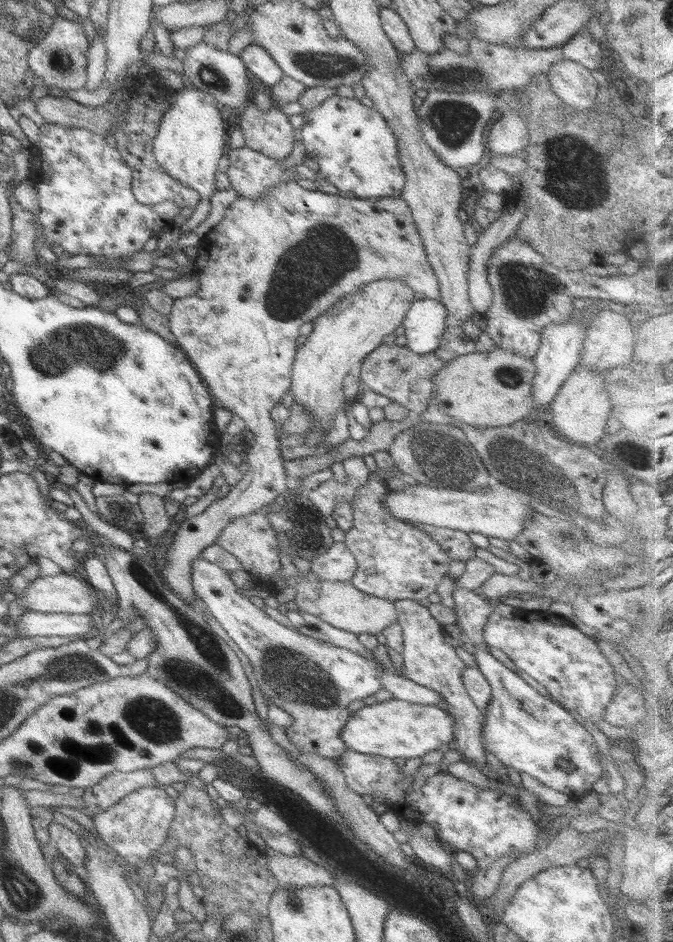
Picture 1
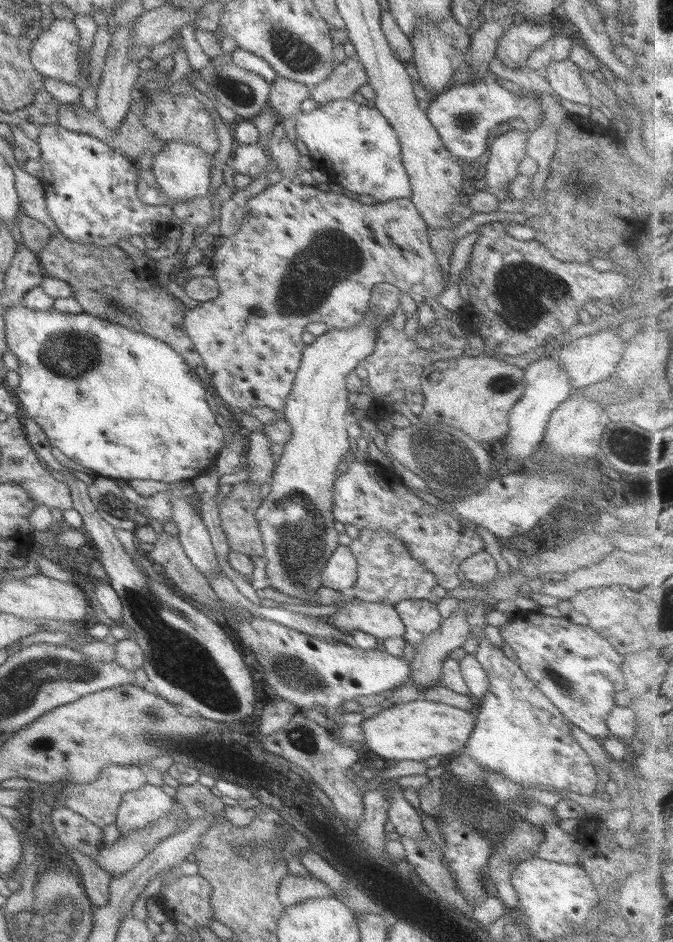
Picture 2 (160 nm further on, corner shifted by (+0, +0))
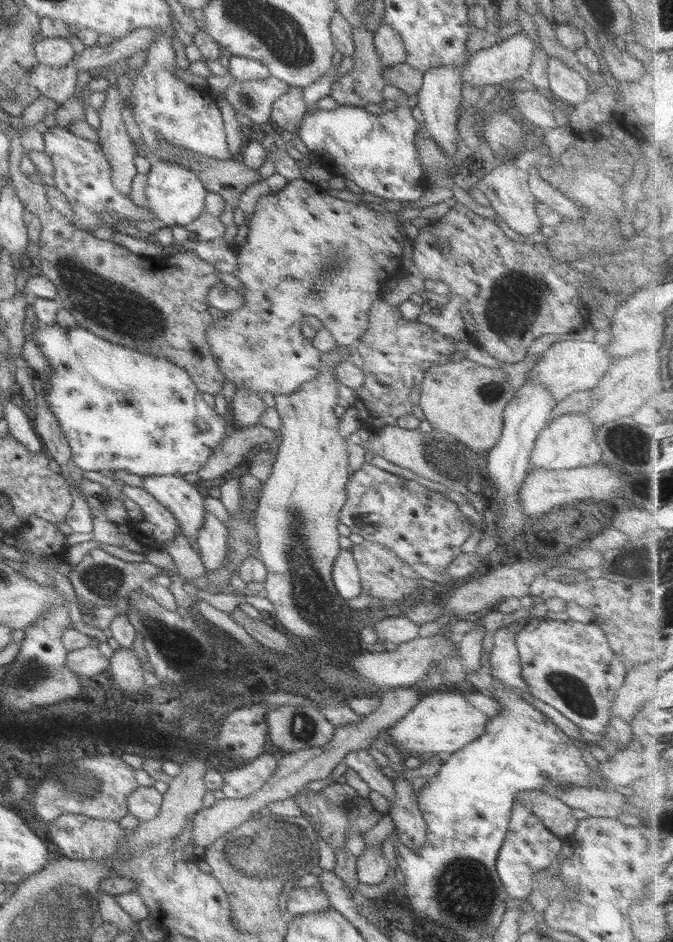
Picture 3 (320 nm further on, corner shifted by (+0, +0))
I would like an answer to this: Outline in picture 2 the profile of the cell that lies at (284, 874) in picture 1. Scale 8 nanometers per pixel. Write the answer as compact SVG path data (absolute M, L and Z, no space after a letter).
M286 874L278 884L278 899L285 906L298 904L310 898L329 898L333 892L323 882L310 874L304 877Z

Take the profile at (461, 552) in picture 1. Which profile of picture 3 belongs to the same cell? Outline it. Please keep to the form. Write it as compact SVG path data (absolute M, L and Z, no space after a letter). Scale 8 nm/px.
M363 463L357 470L351 471L345 492L346 499L339 510L338 523L345 525L351 533L361 536L363 541L387 547L401 563L409 566L415 575L433 582L437 588L453 582L445 577L445 569L453 558L461 554L460 546L471 532L469 520L460 513L455 503L438 492L419 485L413 479L403 479L371 463Z

